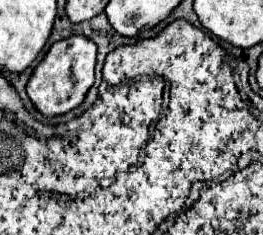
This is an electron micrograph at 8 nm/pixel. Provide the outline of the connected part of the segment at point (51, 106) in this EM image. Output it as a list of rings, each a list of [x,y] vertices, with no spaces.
[[[70,36],[58,40],[50,46],[44,60],[34,68],[26,84],[26,92],[40,114],[44,116],[66,114],[84,102],[88,90],[94,84],[94,66],[96,66],[96,44],[92,40],[88,40],[86,36]]]

